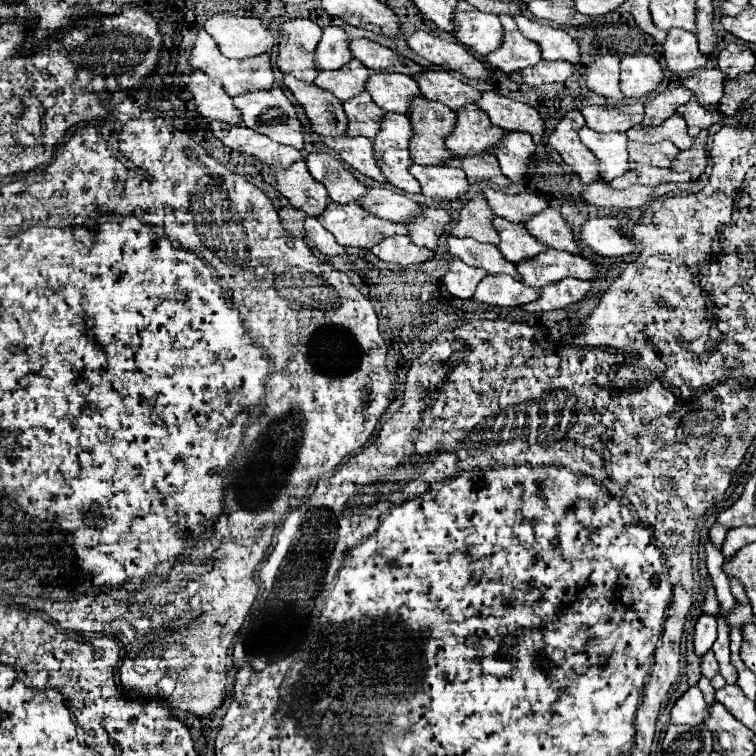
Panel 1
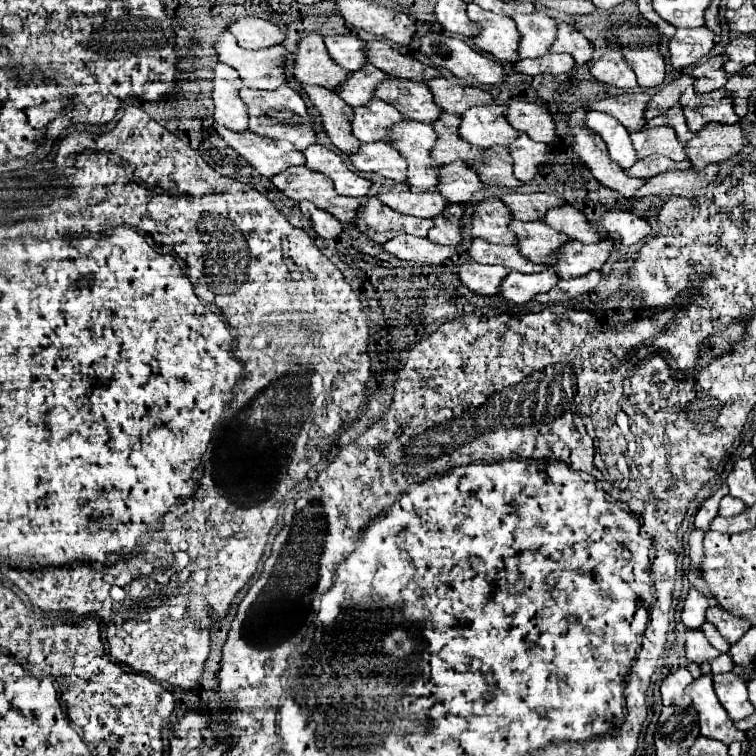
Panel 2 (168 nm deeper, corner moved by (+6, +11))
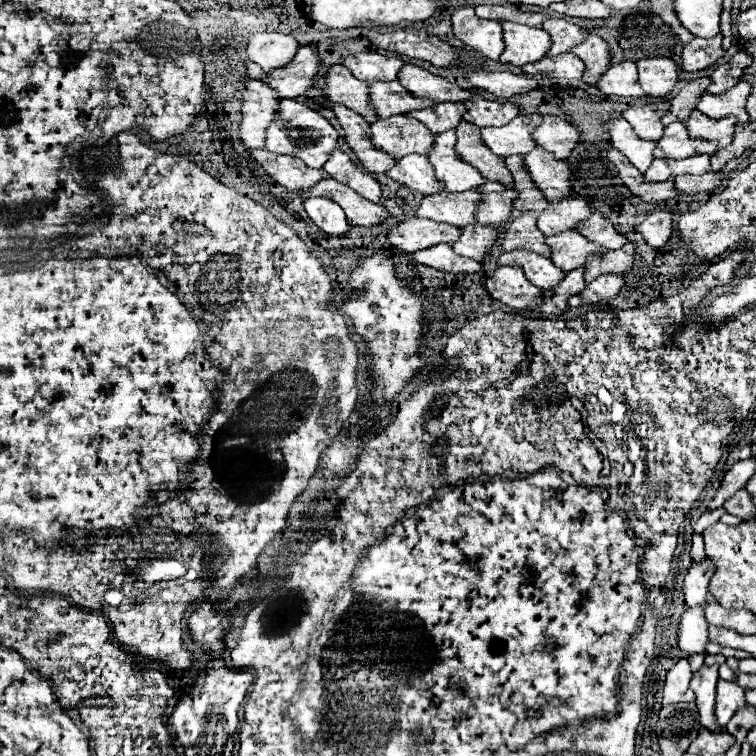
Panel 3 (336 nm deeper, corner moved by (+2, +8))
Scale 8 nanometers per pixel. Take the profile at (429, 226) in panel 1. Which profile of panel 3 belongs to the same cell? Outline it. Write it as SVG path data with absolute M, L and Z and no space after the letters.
M468 224L460 238L452 244L454 252L478 262L484 262L486 254L490 252L492 244L496 244L498 228L494 226L482 226L482 224Z

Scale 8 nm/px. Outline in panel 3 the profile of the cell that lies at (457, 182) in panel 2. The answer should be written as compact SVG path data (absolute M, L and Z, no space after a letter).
M486 180L482 186L478 186L482 200L476 208L476 220L480 224L502 224L512 218L512 200L516 198L516 192L502 186L500 182Z

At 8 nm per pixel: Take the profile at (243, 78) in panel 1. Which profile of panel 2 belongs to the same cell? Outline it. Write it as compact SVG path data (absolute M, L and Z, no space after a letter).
M226 31L224 35L220 35L216 43L216 51L222 63L234 67L240 73L244 87L272 91L286 81L284 67L286 67L288 49L284 45L276 45L260 51L248 51L242 49L236 43L236 37Z

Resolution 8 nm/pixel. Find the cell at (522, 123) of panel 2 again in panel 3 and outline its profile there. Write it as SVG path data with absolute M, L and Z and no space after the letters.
M542 116L542 124L532 132L536 144L544 146L558 160L568 158L578 142L578 130L560 116Z

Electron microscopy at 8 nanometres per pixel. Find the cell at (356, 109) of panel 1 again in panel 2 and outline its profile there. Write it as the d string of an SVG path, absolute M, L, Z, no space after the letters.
M374 99L372 103L354 109L352 133L362 143L388 141L388 129L396 125L396 121L404 121L400 111L380 99Z

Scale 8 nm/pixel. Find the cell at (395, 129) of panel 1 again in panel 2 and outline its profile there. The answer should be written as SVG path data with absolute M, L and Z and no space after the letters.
M406 119L390 131L390 145L400 149L400 155L408 159L408 183L420 191L434 189L438 185L438 163L432 161L430 151L436 143L436 131L432 125Z

